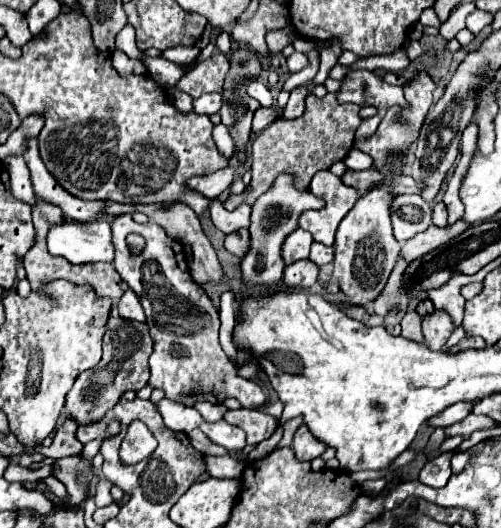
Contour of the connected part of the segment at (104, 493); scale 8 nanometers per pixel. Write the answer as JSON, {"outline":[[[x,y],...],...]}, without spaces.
{"outline":[[[98,477],[96,479],[96,491],[94,491],[94,497],[96,497],[96,505],[98,507],[106,507],[110,503],[114,503],[112,495],[110,495],[110,489],[112,489],[112,481],[104,479],[104,477]]]}

